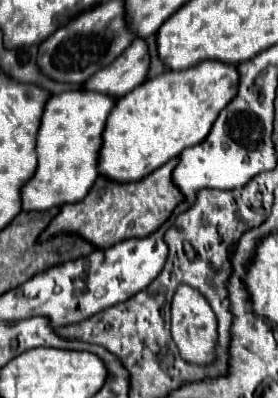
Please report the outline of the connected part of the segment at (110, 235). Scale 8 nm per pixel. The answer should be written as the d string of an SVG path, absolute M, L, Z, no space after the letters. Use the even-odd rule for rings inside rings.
M178 158L138 182L116 182L100 176L84 200L62 206L60 214L52 220L42 238L46 240L56 232L76 232L96 244L96 248L110 248L126 238L142 238L156 232L170 218L172 210L184 202L184 194L172 182L172 172L176 166Z

